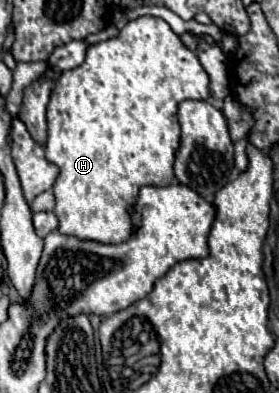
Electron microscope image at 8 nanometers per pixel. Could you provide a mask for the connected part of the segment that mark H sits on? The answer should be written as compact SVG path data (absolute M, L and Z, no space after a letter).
M140 17L134 21L128 21L122 29L120 35L108 41L100 41L96 45L88 47L86 53L86 61L70 71L64 71L60 75L60 79L56 81L52 95L50 95L50 103L48 103L48 141L46 141L46 159L54 165L58 165L60 175L54 183L54 197L56 197L56 217L60 221L60 233L62 235L72 235L80 241L96 241L96 243L124 243L130 239L134 223L132 223L132 209L136 205L138 199L138 191L144 185L170 185L174 181L174 159L176 159L176 151L180 147L180 125L176 119L176 111L178 111L178 103L186 101L186 99L210 99L210 91L208 91L208 77L206 71L202 69L198 57L188 51L180 37L170 29L170 25L164 19L158 17Z

